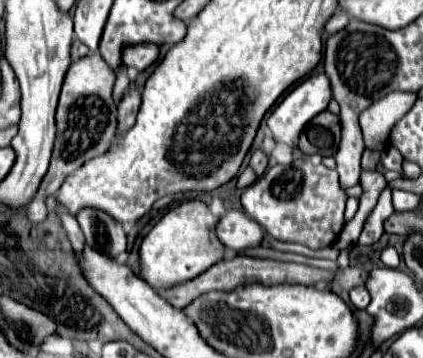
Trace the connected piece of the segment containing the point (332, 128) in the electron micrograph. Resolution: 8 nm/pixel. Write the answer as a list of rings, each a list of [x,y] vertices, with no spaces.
[[[328,110],[314,116],[300,134],[298,148],[304,154],[334,156],[340,144],[340,118]]]

